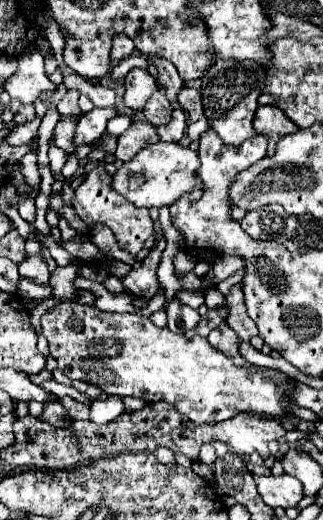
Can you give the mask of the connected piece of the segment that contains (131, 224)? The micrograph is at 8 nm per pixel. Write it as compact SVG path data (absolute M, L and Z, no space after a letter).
M96 167L90 171L84 183L76 189L76 215L90 227L94 223L108 225L116 235L118 245L128 253L138 253L144 247L144 241L154 233L148 209L138 209L130 205L122 195L114 193L110 189L110 175L104 171L104 167Z

